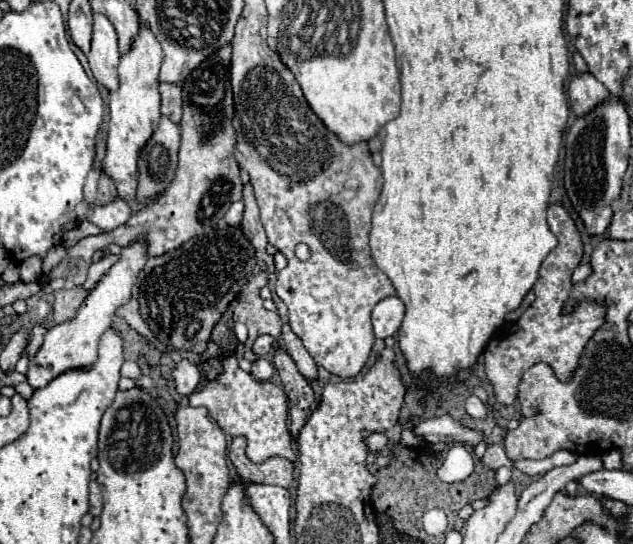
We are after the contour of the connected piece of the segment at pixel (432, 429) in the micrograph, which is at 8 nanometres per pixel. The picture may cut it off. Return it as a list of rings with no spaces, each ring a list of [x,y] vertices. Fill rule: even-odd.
[[[440,416],[440,418],[430,418],[430,420],[418,420],[414,426],[414,432],[422,436],[426,442],[444,442],[444,444],[472,444],[476,446],[484,436],[478,430],[470,430],[456,422],[450,416]]]

